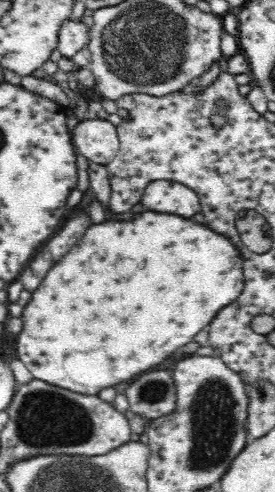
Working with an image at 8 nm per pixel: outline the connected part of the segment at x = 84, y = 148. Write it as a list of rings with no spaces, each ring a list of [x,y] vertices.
[[[85,119],[75,126],[72,135],[79,154],[93,164],[106,166],[119,153],[116,127],[107,120]]]

